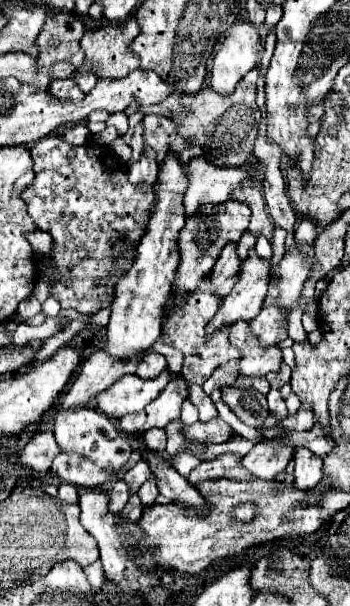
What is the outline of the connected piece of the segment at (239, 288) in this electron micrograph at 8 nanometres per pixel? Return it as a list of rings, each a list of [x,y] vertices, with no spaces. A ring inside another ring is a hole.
[[[255,248],[249,250],[247,260],[241,264],[241,278],[233,286],[231,294],[223,300],[217,314],[209,322],[207,334],[213,334],[225,324],[235,324],[237,320],[253,320],[267,296],[267,284],[271,280],[271,264],[261,258]]]

